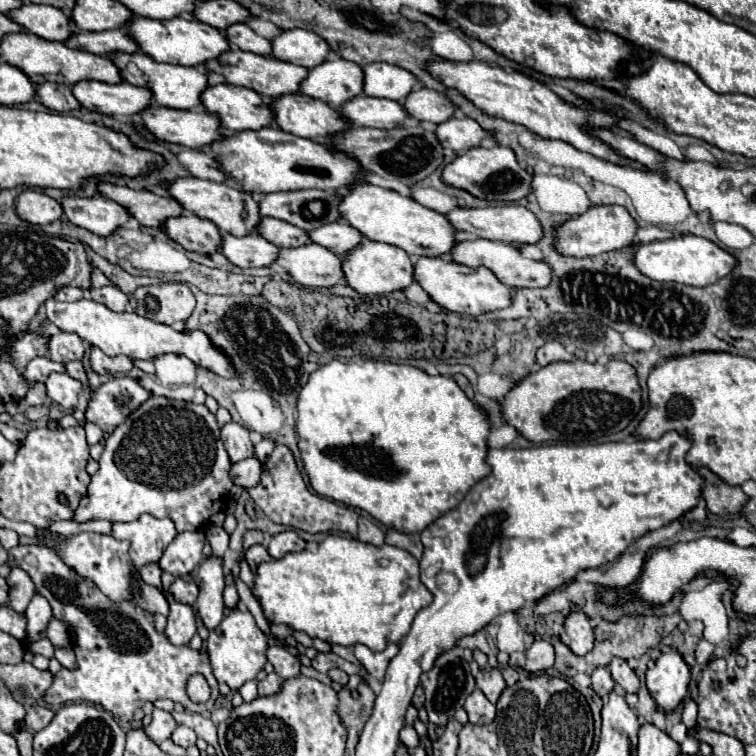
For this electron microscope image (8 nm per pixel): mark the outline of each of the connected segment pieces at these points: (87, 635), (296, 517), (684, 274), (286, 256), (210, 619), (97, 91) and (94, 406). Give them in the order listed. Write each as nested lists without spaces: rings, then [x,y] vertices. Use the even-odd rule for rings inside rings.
[[[14,546],[8,552],[18,568],[24,568],[32,578],[36,592],[42,594],[54,618],[60,618],[78,638],[74,642],[74,650],[78,656],[76,670],[62,670],[54,676],[52,686],[44,694],[44,702],[48,706],[60,706],[68,702],[92,702],[112,712],[118,720],[130,722],[134,712],[144,706],[144,702],[154,702],[160,698],[168,698],[172,702],[180,702],[190,712],[208,712],[212,710],[218,698],[218,682],[212,676],[210,662],[206,654],[192,650],[190,646],[174,646],[166,634],[154,628],[154,616],[148,610],[138,608],[134,602],[124,600],[124,604],[112,604],[108,596],[104,596],[96,584],[84,580],[74,568],[68,568],[56,552],[44,546]],[[192,674],[202,674],[210,684],[210,700],[208,702],[192,702],[186,694],[186,682]]]
[[[276,446],[272,456],[268,458],[268,462],[264,464],[264,472],[262,472],[262,480],[256,488],[248,490],[252,500],[262,508],[262,512],[276,524],[284,524],[290,528],[298,528],[310,534],[318,534],[318,532],[344,532],[350,536],[356,536],[356,520],[358,514],[344,506],[338,504],[334,500],[328,500],[324,496],[318,496],[314,492],[310,492],[296,468],[294,456],[286,446]]]
[[[692,234],[640,244],[632,252],[634,252],[634,258],[632,258],[634,266],[644,276],[648,276],[650,280],[656,280],[656,282],[708,286],[708,284],[714,284],[716,280],[720,280],[722,276],[726,276],[728,272],[732,272],[732,268],[736,266],[736,258],[730,252],[726,252],[724,248],[720,248],[718,244],[714,244],[706,238],[692,236]]]
[[[304,244],[300,248],[280,248],[276,264],[286,268],[296,284],[306,288],[334,286],[344,278],[340,256],[320,248],[318,244]]]
[[[216,556],[204,560],[200,568],[194,574],[196,586],[198,586],[198,598],[196,598],[196,610],[200,614],[202,624],[208,630],[218,628],[220,620],[224,618],[224,572],[222,564]]]
[[[82,80],[70,86],[72,94],[84,108],[100,114],[138,114],[152,104],[152,94],[146,88],[136,88],[128,82],[106,84],[98,80]]]
[[[116,376],[106,384],[92,390],[86,408],[86,422],[98,424],[106,434],[112,434],[144,400],[150,392],[140,386],[136,378]]]

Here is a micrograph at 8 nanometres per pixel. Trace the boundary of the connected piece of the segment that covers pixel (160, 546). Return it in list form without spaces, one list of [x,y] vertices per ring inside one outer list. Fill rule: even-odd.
[[[142,514],[134,522],[112,524],[112,536],[116,540],[128,540],[132,564],[140,570],[144,564],[158,562],[164,548],[176,538],[176,528],[168,518],[154,518],[152,514]]]

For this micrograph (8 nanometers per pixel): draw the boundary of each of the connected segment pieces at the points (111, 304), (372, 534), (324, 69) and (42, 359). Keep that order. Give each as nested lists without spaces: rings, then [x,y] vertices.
[[[104,286],[104,288],[98,288],[98,290],[90,288],[90,298],[94,302],[100,302],[100,304],[108,306],[114,312],[124,312],[126,302],[128,302],[128,296],[114,286]]]
[[[362,516],[358,520],[358,540],[370,542],[374,546],[382,546],[384,544],[384,532],[376,522],[372,522],[370,518]]]
[[[342,58],[324,60],[308,70],[308,76],[300,84],[300,94],[338,108],[350,98],[362,94],[362,80],[364,72],[358,64]]]
[[[36,356],[28,362],[22,376],[26,382],[34,384],[34,382],[44,382],[50,372],[64,372],[64,364],[56,364],[56,362],[48,360],[46,356]]]

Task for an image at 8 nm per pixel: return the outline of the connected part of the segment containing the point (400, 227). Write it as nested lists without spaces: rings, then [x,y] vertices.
[[[356,182],[350,188],[346,188],[340,200],[340,218],[368,240],[392,244],[416,256],[442,256],[450,252],[456,242],[454,228],[444,214],[428,210],[416,200],[400,196],[394,190],[378,188],[372,184]]]

